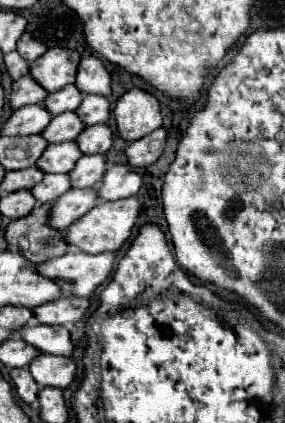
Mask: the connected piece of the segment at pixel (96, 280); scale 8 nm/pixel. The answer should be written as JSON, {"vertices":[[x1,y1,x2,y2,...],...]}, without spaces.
{"vertices":[[70,251,62,257,40,263,36,269,40,269,42,277,56,281,64,295,88,297,108,279,114,257,116,253,86,255,82,251]]}

